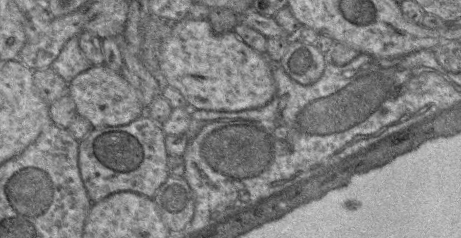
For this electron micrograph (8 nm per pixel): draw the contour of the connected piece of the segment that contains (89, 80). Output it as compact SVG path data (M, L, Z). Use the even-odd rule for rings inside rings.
M92 65L76 75L68 84L67 93L75 102L77 114L86 118L93 128L126 125L146 115L136 90L120 72L105 65Z

